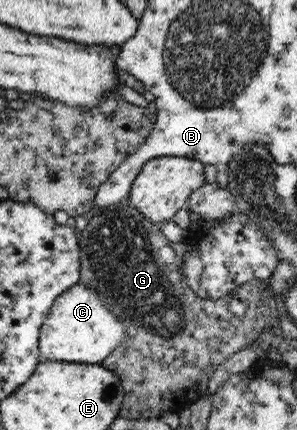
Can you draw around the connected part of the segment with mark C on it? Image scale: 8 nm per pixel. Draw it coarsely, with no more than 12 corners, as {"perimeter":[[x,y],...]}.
{"perimeter":[[77,284],[41,327],[44,360],[100,363],[122,323]]}

